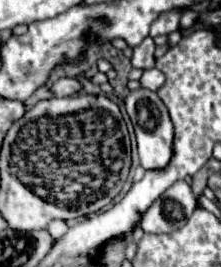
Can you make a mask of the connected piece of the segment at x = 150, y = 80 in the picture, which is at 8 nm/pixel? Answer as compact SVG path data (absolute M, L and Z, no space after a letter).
M145 69L143 71L143 75L141 75L141 79L139 79L139 83L141 83L141 87L145 87L145 89L151 89L151 91L157 91L163 83L165 83L165 75L159 71L159 69Z

